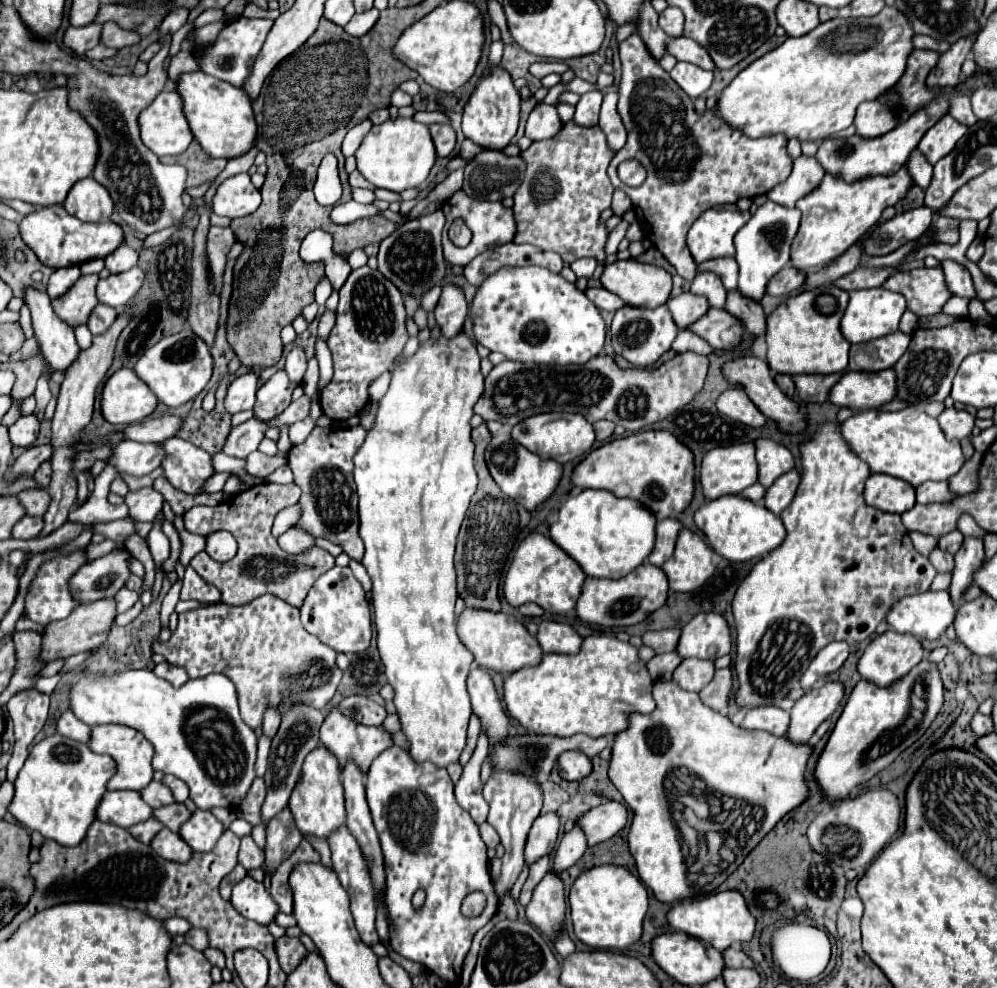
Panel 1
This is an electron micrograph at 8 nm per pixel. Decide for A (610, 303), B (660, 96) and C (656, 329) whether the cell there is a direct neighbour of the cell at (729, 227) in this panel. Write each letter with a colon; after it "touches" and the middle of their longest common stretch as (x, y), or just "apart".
A: apart
B: touches (692, 224)
C: apart

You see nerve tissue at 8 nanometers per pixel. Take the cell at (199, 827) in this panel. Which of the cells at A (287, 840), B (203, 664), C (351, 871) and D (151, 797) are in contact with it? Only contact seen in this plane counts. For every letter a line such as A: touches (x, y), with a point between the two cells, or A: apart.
A: apart
B: apart
C: apart
D: apart

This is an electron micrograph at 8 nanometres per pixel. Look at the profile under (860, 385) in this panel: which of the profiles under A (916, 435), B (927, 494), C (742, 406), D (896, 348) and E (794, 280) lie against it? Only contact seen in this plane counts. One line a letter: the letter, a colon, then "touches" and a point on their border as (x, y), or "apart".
A: touches (866, 409)
B: apart
C: apart
D: touches (870, 371)
E: apart

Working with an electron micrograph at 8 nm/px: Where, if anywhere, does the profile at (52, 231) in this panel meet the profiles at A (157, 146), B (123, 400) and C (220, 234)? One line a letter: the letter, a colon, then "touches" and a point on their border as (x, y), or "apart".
A: apart
B: apart
C: apart

